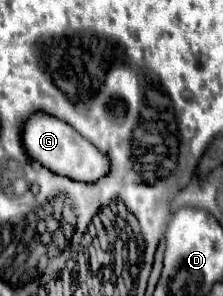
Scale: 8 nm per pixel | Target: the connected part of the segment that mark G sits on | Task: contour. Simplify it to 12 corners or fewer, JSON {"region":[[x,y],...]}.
{"region":[[34,111],[22,141],[52,173],[96,181],[108,159],[74,127]]}

